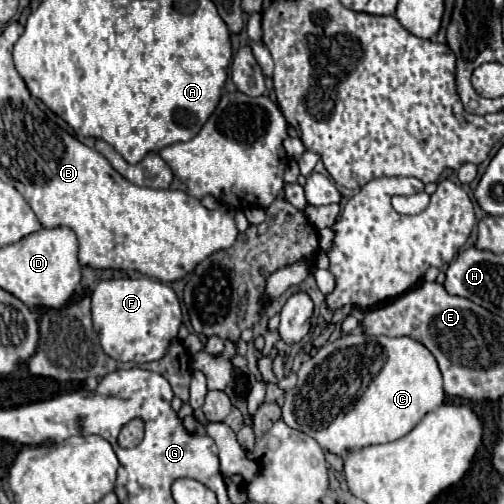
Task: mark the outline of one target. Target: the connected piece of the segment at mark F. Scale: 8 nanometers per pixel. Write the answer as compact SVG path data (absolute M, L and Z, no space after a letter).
M110 279L100 281L92 291L92 321L106 355L124 363L148 363L164 357L170 341L178 335L182 311L176 293L156 279Z

